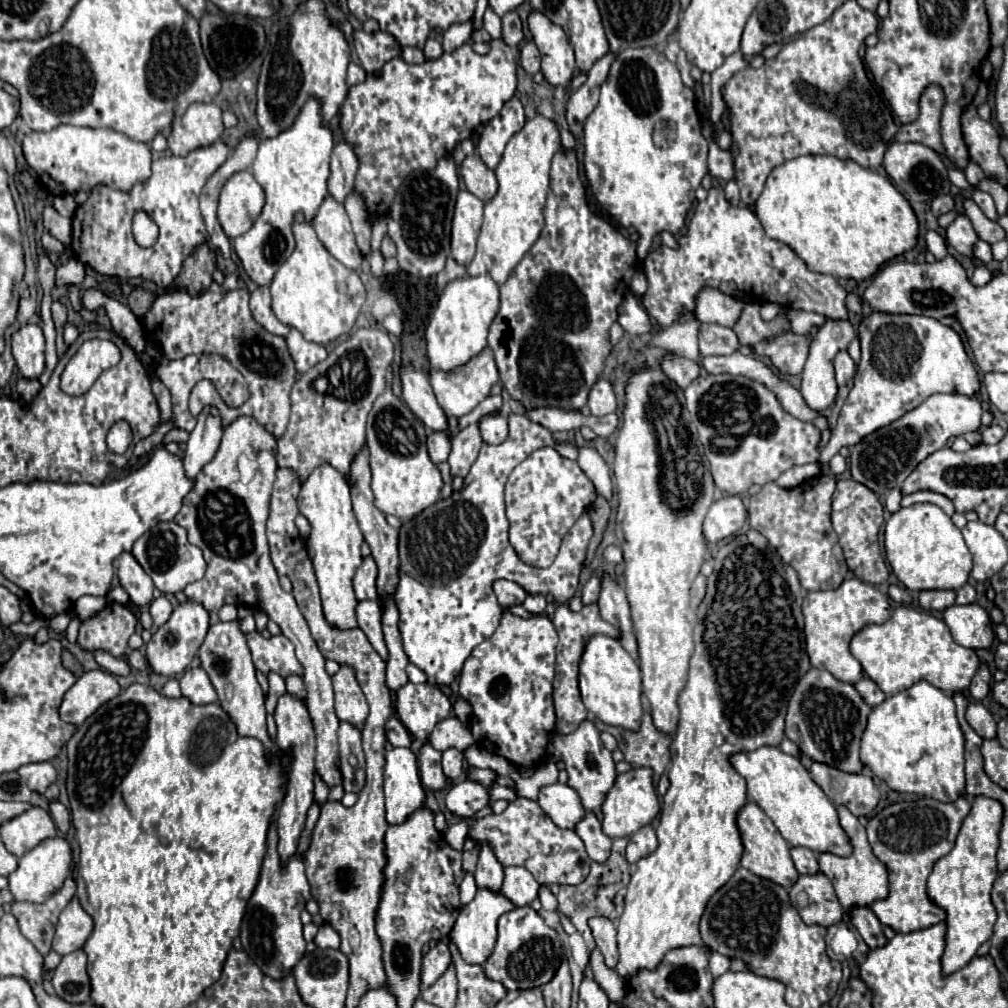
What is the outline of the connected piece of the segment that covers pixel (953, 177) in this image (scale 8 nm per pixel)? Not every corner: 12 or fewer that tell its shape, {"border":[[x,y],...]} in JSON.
{"border":[[948,168],[948,178],[962,190],[970,188],[964,172]]}

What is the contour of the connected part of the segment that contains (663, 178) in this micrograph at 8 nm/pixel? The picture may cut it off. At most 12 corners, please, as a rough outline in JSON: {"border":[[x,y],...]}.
{"border":[[622,50],[584,122],[588,184],[638,260],[678,234],[708,140],[678,68]]}

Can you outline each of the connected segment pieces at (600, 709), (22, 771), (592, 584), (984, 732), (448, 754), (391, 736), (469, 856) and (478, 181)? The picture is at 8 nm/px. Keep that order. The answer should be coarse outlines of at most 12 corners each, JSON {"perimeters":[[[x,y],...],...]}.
{"perimeters":[[[594,634],[580,658],[586,710],[638,730],[642,674],[620,642]],[[50,762],[26,764],[18,774],[30,790],[44,794],[56,782]],[[592,574],[582,588],[584,604],[596,602],[602,586],[600,576]],[[972,700],[966,722],[982,736],[996,736],[996,720],[982,702]],[[442,752],[442,768],[448,780],[460,778],[464,754]],[[396,716],[386,722],[392,746],[410,746],[410,734]],[[478,850],[462,852],[462,868],[472,874],[476,870]],[[476,152],[464,158],[460,176],[482,202],[498,190],[494,170]]]}

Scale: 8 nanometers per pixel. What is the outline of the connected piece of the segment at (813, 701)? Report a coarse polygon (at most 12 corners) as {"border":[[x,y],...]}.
{"border":[[810,668],[788,702],[802,754],[860,772],[870,710],[852,684]]}

